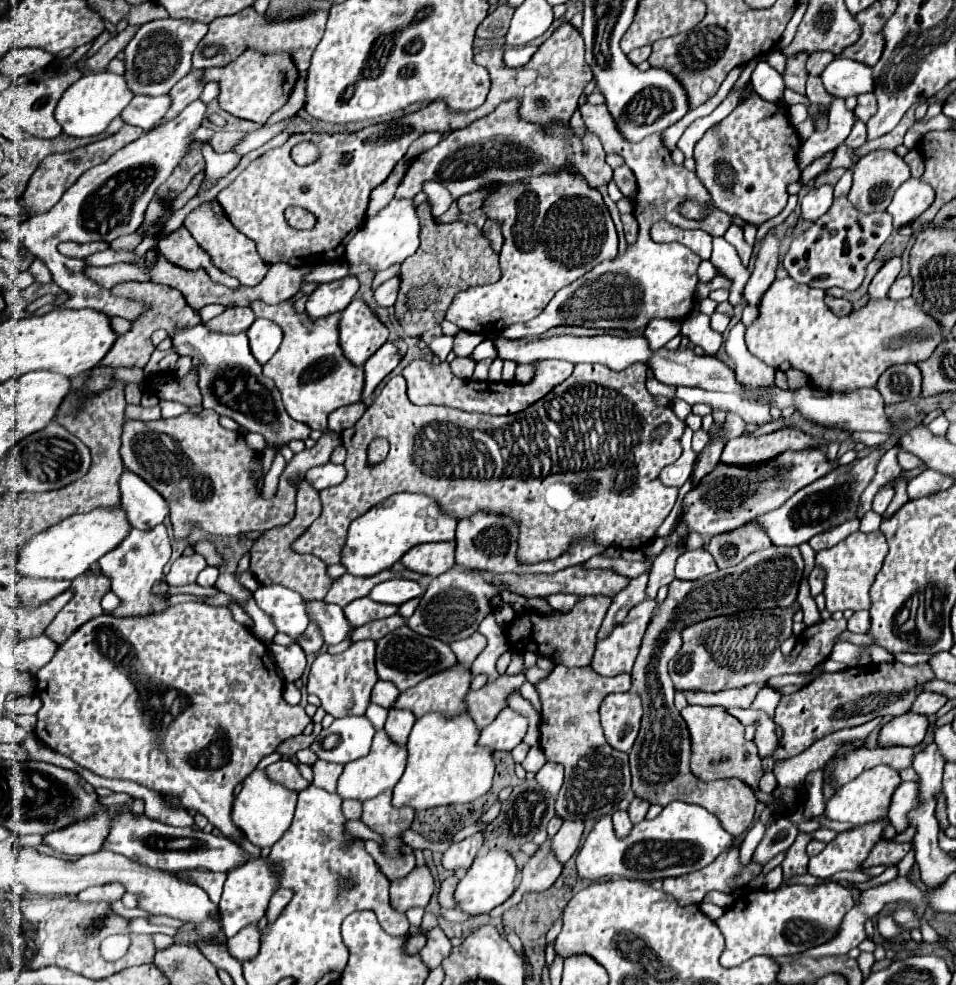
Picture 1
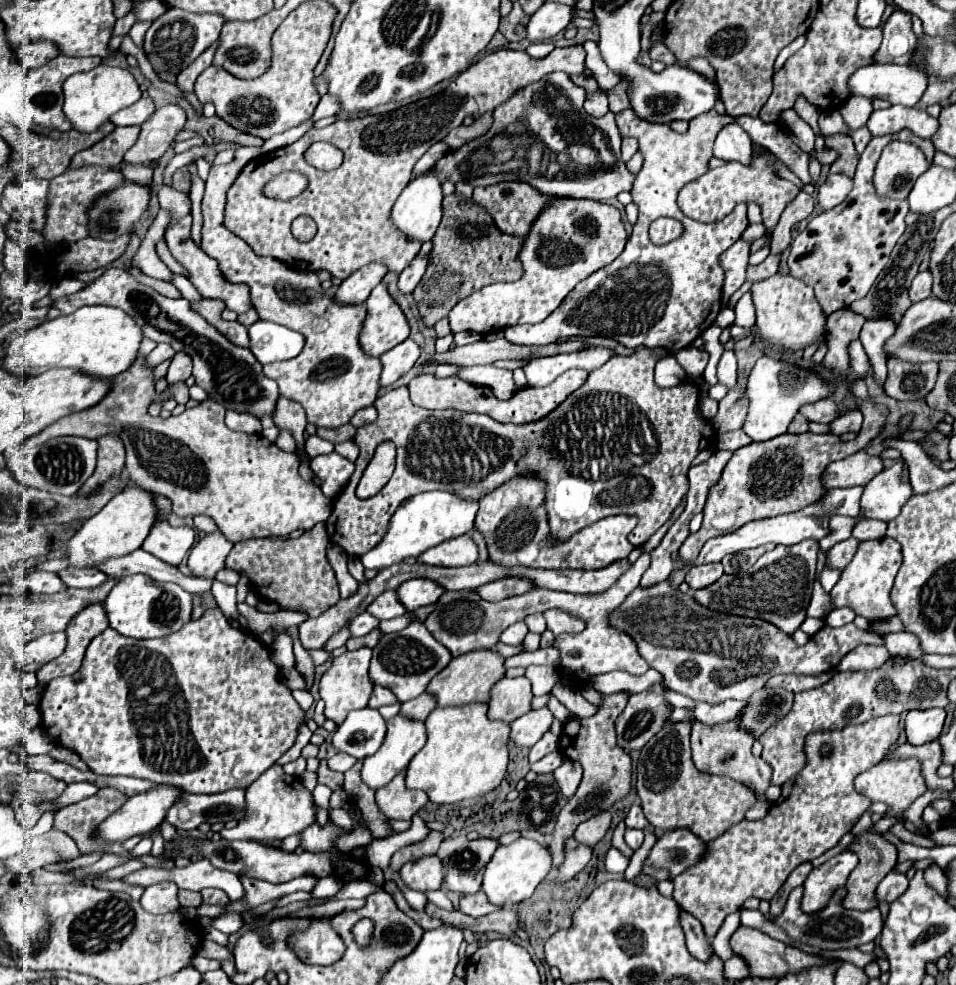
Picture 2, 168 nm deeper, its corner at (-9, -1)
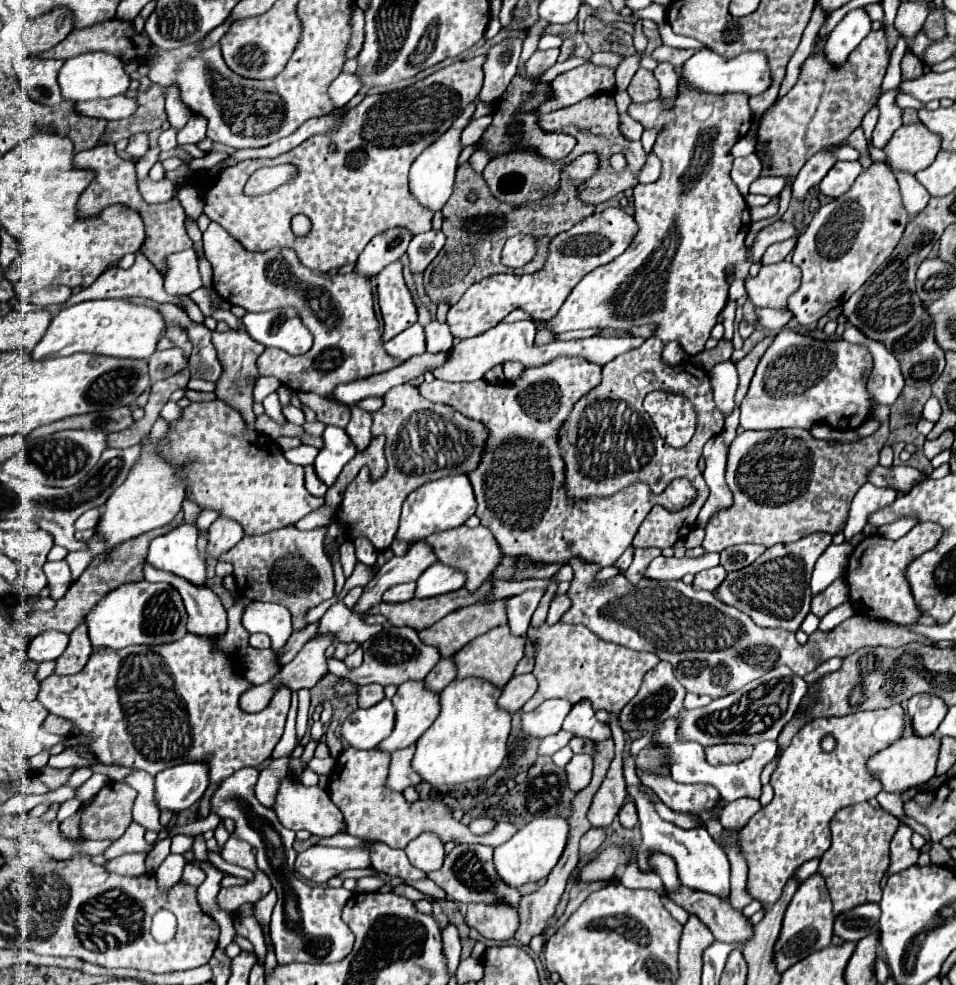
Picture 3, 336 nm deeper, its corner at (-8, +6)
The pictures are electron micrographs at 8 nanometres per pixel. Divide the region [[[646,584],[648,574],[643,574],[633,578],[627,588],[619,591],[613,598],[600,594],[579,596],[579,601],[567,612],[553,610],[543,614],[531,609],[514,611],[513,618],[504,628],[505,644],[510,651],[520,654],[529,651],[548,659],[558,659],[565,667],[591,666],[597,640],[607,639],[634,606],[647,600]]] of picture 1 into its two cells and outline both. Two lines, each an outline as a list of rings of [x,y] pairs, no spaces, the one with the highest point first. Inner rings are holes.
[[[648,574],[635,577],[627,585],[627,588],[622,589],[612,598],[612,604],[597,631],[597,640],[607,639],[613,629],[626,619],[628,612],[631,612],[634,606],[647,600],[646,584],[648,584]]]
[[[596,594],[579,596],[579,601],[567,612],[553,610],[543,614],[531,609],[514,611],[513,618],[504,628],[505,644],[510,651],[517,651],[520,654],[529,651],[548,659],[558,659],[565,667],[591,666],[597,643],[597,631],[610,604],[612,604],[611,597]]]

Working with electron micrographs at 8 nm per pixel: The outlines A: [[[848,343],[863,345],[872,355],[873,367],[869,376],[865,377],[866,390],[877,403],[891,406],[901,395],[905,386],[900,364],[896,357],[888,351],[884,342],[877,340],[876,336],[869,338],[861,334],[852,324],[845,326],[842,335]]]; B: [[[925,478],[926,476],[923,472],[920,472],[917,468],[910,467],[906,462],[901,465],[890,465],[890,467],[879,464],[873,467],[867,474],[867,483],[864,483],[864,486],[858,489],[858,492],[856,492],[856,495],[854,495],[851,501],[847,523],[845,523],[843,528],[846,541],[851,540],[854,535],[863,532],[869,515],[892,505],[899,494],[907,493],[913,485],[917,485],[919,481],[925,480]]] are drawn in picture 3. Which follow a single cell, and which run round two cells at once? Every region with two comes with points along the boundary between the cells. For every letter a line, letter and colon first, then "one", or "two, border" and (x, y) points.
A: one
B: two, border (867, 482), (869, 481), (877, 486), (890, 486), (899, 493)

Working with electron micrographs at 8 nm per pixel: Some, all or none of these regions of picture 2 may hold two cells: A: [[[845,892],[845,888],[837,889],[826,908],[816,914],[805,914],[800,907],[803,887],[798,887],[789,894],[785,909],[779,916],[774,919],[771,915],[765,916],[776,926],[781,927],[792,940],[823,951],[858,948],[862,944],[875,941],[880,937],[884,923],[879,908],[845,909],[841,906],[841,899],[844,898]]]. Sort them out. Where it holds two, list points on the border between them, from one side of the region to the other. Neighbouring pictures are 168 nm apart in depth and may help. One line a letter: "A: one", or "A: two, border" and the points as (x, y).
A: one

